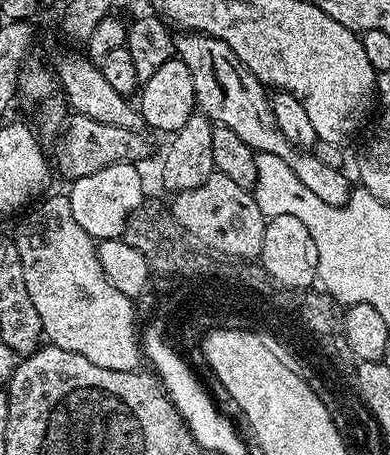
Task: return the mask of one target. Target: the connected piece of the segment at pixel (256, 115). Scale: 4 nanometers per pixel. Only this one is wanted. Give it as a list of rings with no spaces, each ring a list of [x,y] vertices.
[[[179,33],[175,35],[175,55],[189,65],[189,73],[193,77],[193,93],[198,114],[210,119],[212,124],[233,129],[245,145],[249,145],[257,153],[273,153],[281,157],[289,169],[313,193],[321,197],[325,205],[344,207],[353,194],[351,183],[347,180],[346,170],[338,171],[324,165],[313,153],[293,146],[285,141],[285,133],[277,129],[277,121],[271,112],[271,101],[263,82],[256,77],[246,65],[217,37],[209,37],[202,33]]]

